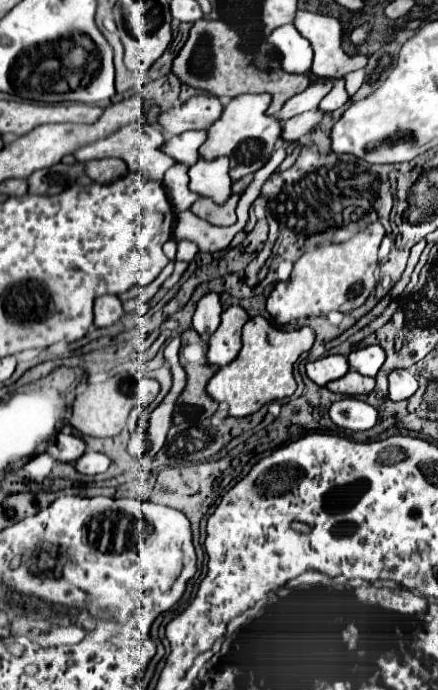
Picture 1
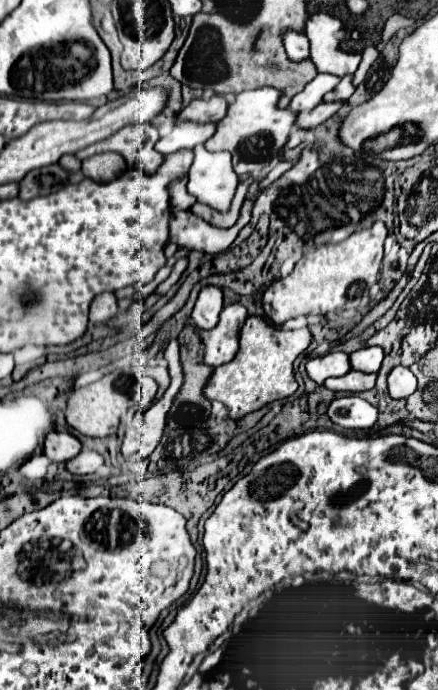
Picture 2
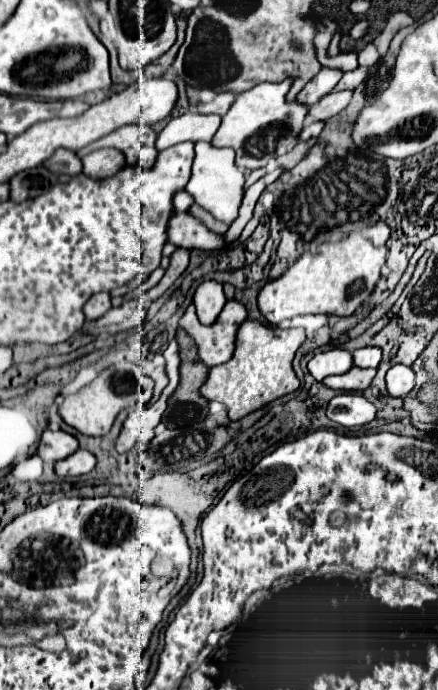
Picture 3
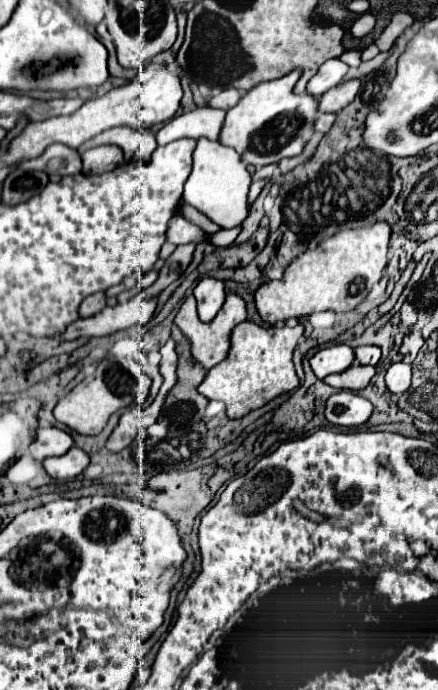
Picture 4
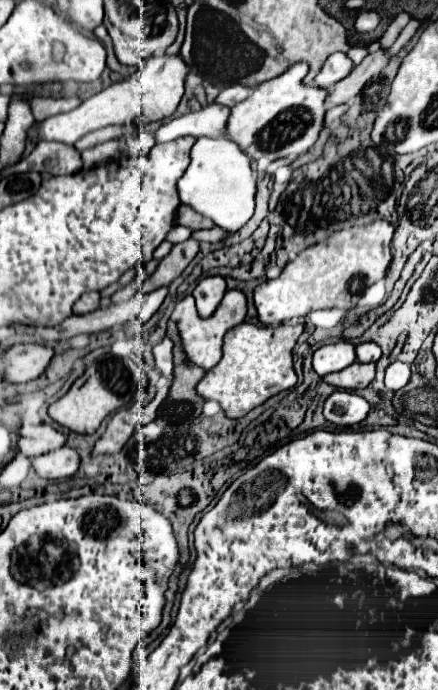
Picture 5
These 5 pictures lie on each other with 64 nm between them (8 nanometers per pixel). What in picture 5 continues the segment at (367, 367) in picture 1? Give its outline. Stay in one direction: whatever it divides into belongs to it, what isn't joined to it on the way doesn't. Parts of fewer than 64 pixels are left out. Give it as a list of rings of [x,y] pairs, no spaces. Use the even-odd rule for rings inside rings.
[[[362,342],[356,346],[356,356],[360,362],[376,362],[380,358],[380,346],[376,342]]]

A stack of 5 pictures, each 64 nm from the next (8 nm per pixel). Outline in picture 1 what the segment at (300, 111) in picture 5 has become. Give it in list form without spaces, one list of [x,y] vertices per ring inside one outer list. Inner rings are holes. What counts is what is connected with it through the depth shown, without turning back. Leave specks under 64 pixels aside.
[[[268,92],[242,94],[242,96],[232,98],[226,104],[220,120],[216,120],[216,124],[212,124],[212,128],[208,130],[208,140],[200,146],[200,154],[208,156],[212,160],[216,156],[228,156],[232,180],[238,180],[246,174],[260,170],[270,160],[270,154],[272,154],[276,142],[282,140],[284,122],[278,120],[276,116],[266,114],[270,102],[272,102],[272,96]]]

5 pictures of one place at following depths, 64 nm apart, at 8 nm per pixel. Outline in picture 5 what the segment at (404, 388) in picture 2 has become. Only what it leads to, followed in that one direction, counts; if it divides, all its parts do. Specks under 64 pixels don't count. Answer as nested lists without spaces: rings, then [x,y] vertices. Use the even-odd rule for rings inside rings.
[[[394,362],[386,368],[386,388],[400,390],[410,380],[410,366],[404,362]]]

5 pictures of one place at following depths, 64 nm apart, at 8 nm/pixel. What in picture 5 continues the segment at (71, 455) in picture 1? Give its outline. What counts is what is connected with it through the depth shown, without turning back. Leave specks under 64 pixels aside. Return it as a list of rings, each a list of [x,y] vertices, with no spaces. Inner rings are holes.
[[[38,424],[38,426],[24,426],[18,430],[18,454],[24,454],[28,458],[32,456],[40,456],[44,452],[62,448],[66,444],[64,434],[60,434],[58,430],[54,430],[48,424]]]

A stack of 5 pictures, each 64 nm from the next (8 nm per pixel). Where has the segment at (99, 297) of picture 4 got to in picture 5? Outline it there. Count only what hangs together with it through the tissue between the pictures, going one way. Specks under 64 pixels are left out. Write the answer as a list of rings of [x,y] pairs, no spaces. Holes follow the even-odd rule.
[[[86,292],[86,294],[82,294],[82,296],[74,302],[72,312],[74,312],[74,314],[88,314],[88,312],[92,312],[92,310],[98,308],[98,300],[100,300],[100,294],[98,294],[98,292]]]

